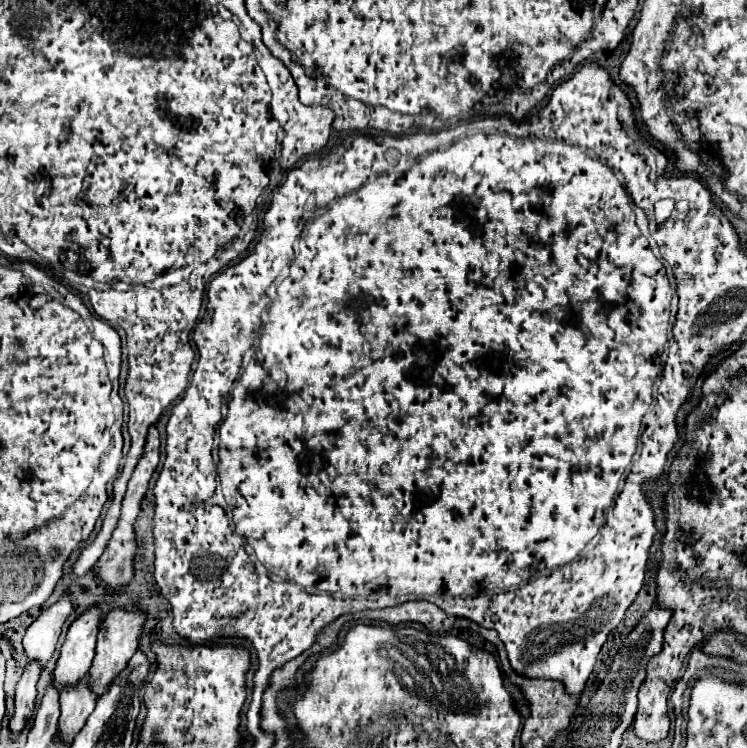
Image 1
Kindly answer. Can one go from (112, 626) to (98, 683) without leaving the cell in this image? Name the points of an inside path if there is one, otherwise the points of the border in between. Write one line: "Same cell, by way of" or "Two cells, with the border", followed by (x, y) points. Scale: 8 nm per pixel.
Same cell, by way of (104, 677)

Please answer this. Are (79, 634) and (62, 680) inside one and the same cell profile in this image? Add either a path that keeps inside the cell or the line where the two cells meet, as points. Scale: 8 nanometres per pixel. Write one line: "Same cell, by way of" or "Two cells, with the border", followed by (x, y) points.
Same cell, by way of (79, 657)

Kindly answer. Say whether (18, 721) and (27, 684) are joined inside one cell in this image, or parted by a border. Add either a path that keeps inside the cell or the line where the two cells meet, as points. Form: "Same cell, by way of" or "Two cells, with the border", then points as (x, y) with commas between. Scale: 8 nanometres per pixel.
Same cell, by way of (21, 703)

